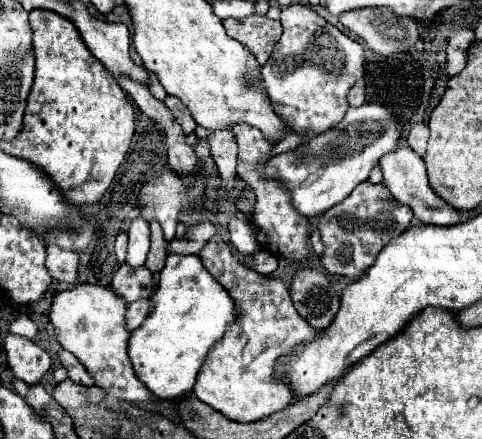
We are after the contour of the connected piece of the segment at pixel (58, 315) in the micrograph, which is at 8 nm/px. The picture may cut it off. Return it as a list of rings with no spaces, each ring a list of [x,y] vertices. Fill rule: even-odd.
[[[77,285],[59,291],[49,309],[49,321],[55,327],[57,341],[85,365],[89,375],[97,381],[97,387],[105,389],[111,409],[121,409],[121,403],[159,403],[159,399],[139,383],[127,357],[129,331],[125,329],[125,309],[127,305],[121,297],[99,285]]]

